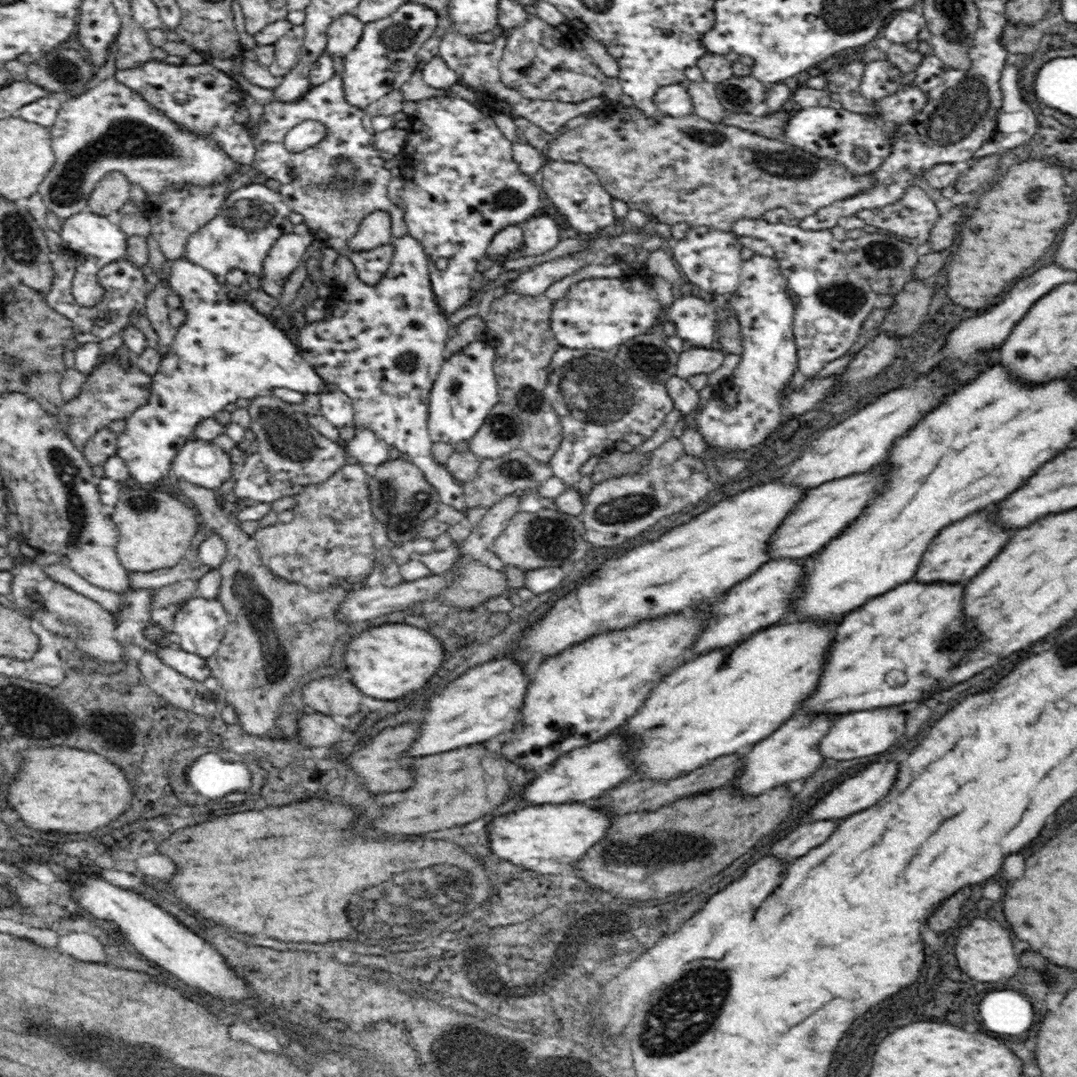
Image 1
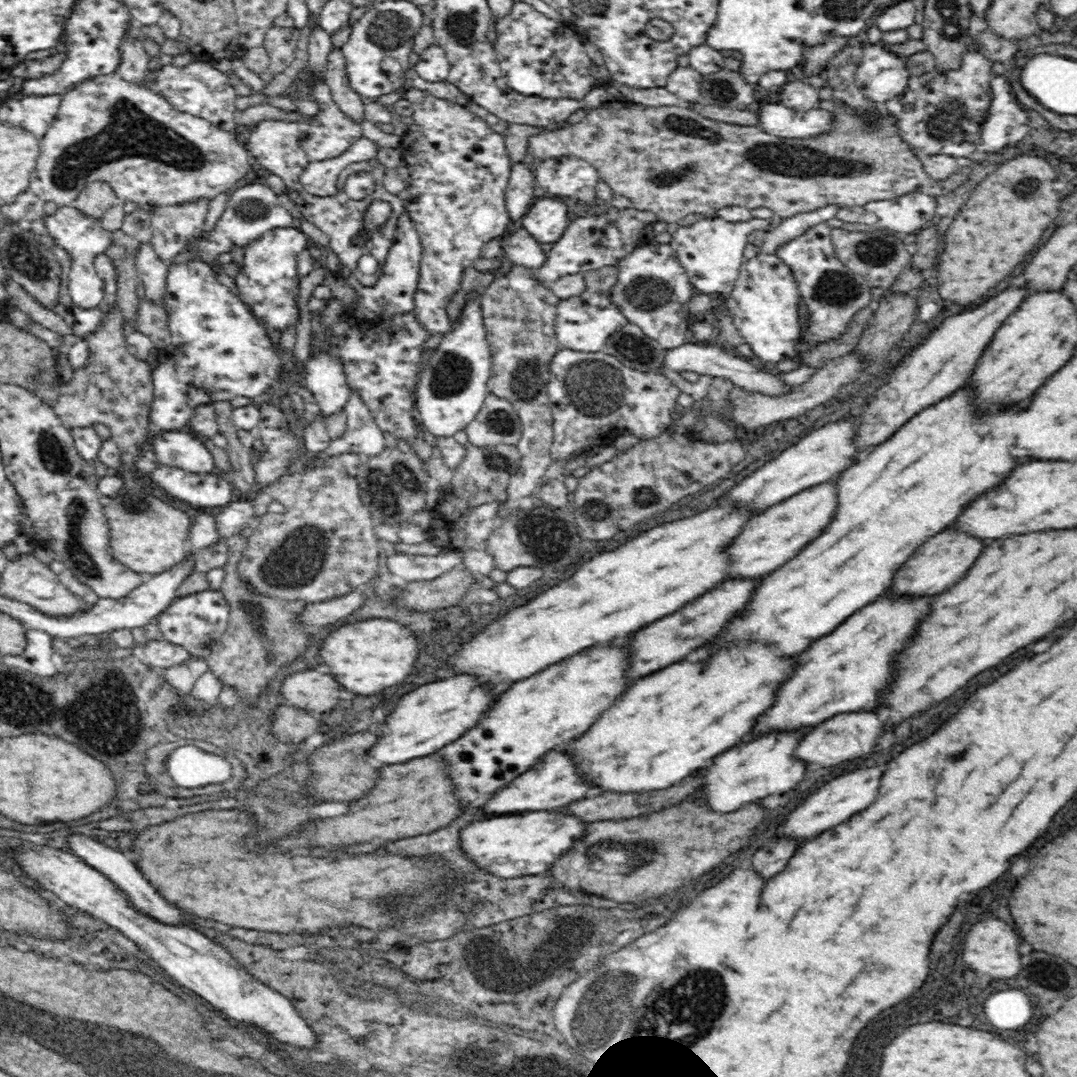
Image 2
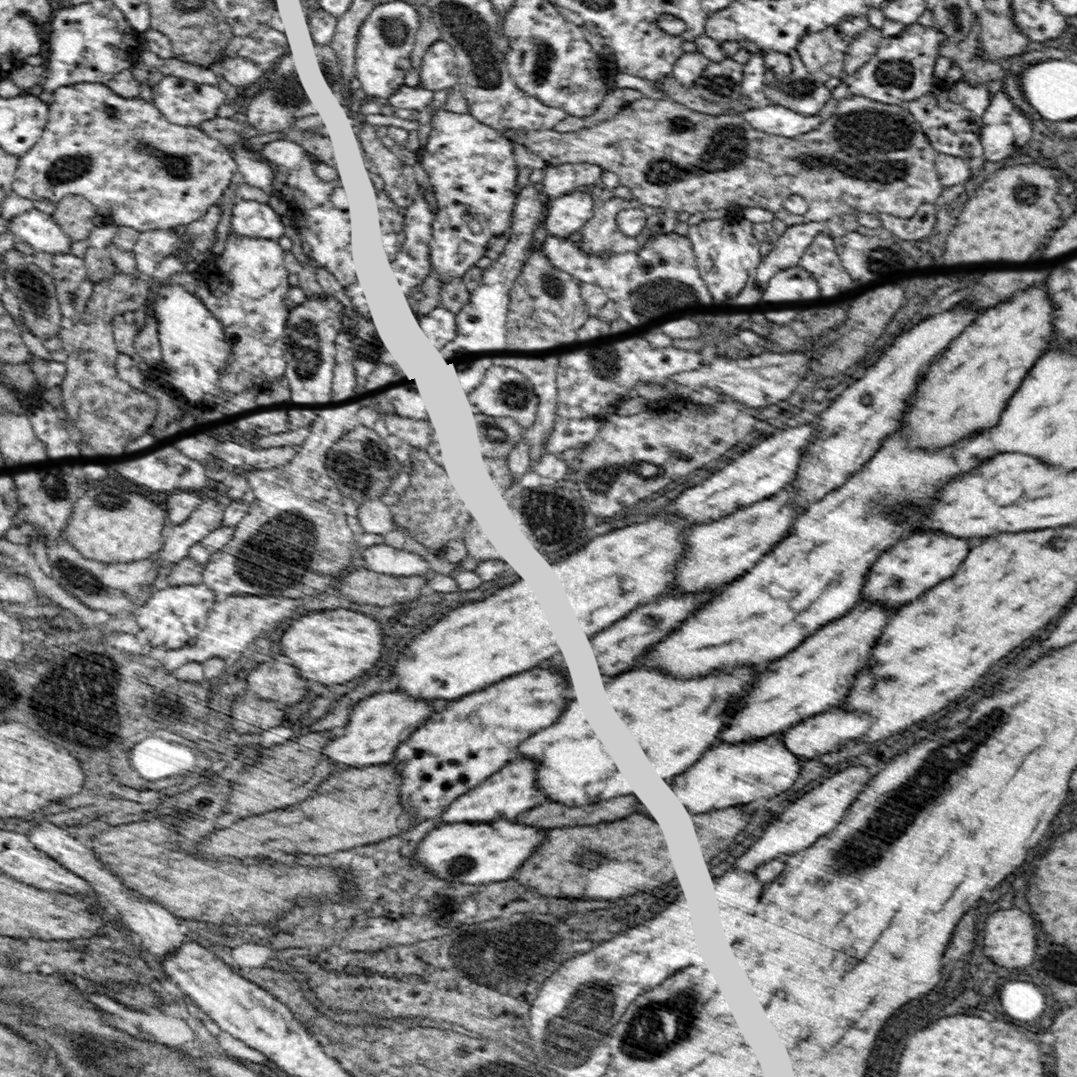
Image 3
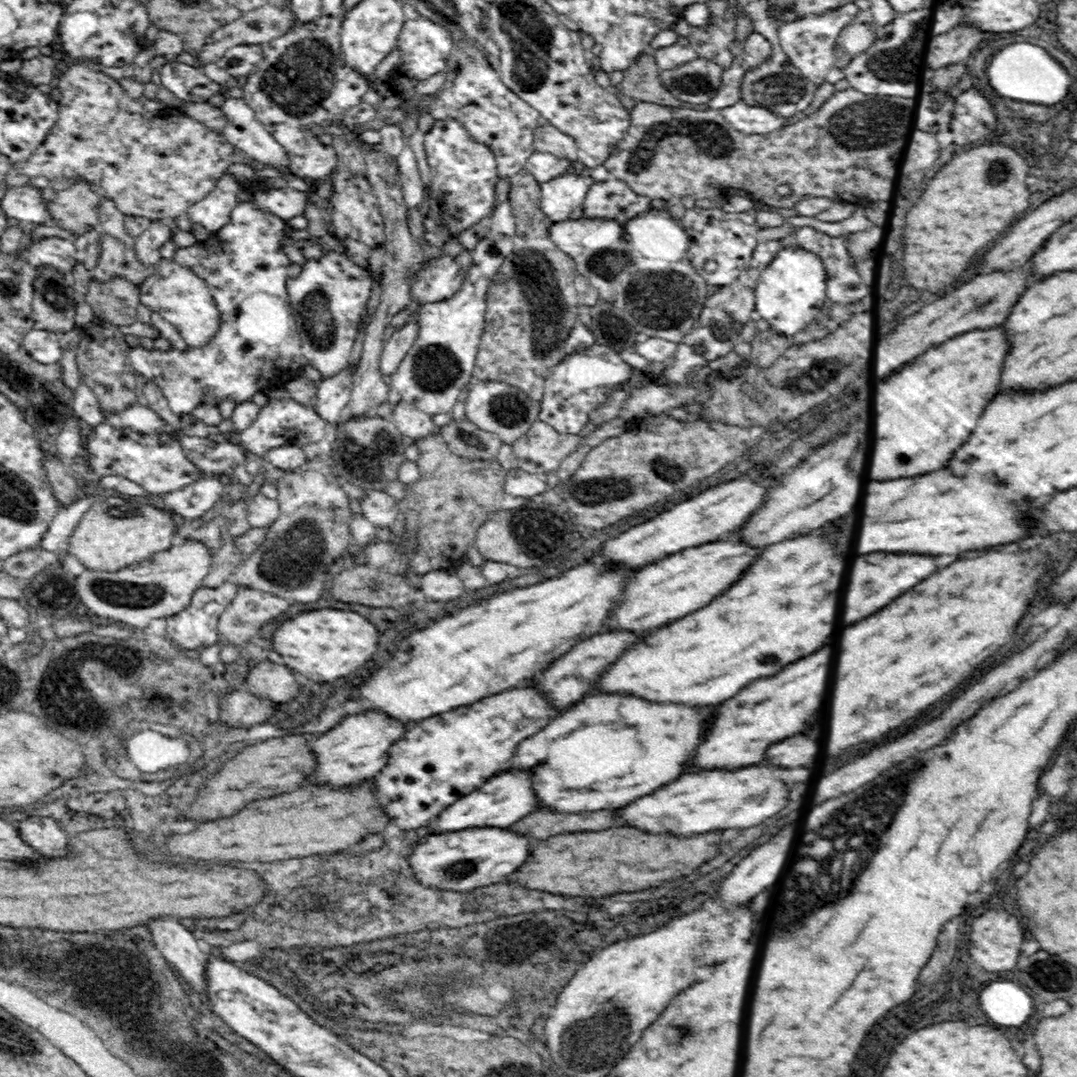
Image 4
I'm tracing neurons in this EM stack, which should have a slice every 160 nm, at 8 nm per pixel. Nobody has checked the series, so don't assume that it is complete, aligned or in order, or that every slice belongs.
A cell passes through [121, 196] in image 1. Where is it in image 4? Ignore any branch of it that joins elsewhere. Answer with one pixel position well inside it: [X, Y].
[76, 210]

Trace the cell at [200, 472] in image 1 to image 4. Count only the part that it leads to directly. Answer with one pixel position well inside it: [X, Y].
[138, 419]

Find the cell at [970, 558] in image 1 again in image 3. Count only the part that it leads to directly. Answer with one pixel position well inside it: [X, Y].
[927, 560]

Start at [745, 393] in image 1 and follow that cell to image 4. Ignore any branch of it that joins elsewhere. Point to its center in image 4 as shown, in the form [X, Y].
[791, 290]

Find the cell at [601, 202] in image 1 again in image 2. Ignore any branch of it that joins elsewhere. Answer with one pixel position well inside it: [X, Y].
[567, 177]

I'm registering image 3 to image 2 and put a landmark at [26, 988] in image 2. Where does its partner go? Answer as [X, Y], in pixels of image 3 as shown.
[19, 988]

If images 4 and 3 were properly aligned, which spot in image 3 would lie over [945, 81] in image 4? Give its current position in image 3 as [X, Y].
[967, 91]

